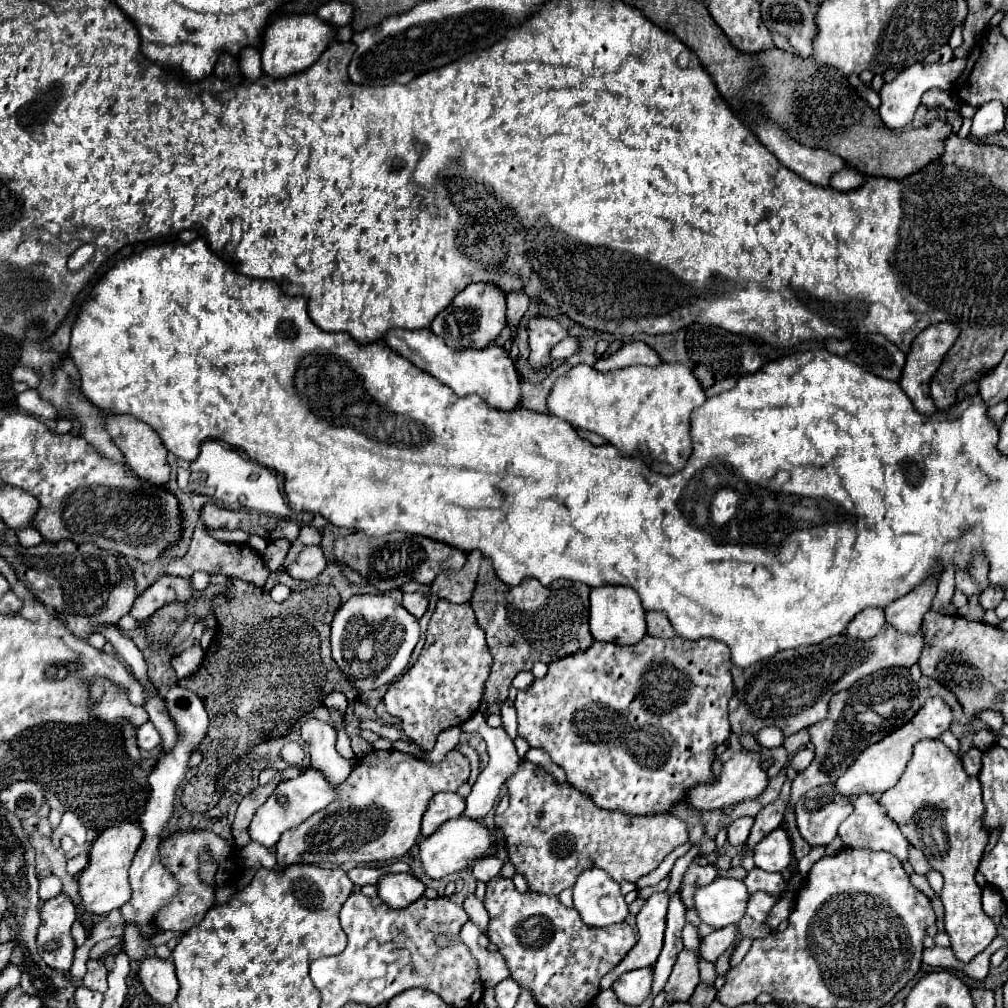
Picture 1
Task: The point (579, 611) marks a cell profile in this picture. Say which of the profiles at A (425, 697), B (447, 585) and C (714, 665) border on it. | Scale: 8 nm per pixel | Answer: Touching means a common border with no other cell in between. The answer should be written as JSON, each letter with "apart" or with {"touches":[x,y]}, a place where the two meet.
{"A":{"touches":[486,644]},"B":{"touches":[476,579]},"C":{"touches":[572,653]}}

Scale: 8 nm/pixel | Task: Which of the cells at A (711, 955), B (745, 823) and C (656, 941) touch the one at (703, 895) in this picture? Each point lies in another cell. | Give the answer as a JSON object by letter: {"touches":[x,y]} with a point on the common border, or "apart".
{"A":{"touches":[726,926]},"B":"apart","C":"apart"}

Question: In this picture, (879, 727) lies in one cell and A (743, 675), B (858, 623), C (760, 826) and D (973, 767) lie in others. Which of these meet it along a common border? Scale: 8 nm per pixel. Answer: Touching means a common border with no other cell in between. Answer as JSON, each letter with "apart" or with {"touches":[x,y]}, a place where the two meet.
{"A":{"touches":[851,686]},"B":"apart","C":{"touches":[789,795]},"D":"apart"}

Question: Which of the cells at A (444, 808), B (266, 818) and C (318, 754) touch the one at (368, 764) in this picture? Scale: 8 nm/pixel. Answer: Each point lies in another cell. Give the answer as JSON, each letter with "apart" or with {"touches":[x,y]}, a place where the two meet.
{"A":{"touches":[428,803]},"B":{"touches":[307,818]},"C":{"touches":[349,774]}}

